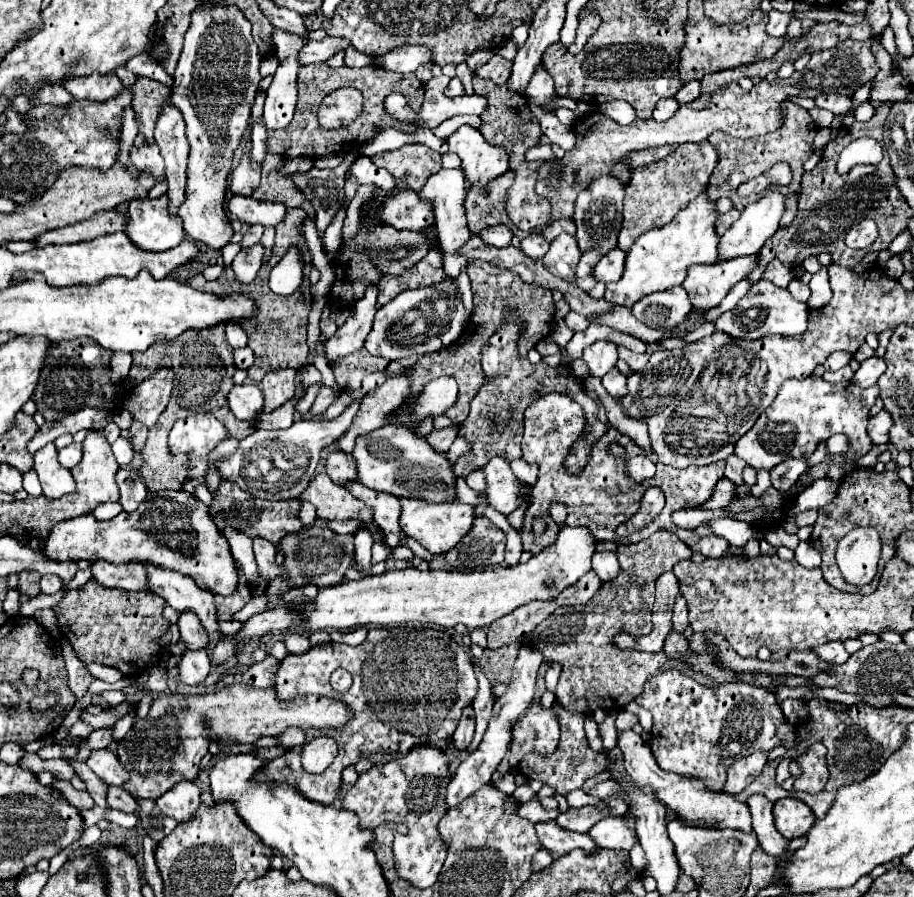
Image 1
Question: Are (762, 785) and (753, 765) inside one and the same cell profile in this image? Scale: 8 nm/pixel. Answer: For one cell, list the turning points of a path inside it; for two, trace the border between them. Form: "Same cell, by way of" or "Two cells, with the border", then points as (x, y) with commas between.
Two cells, with the border (733, 796), (737, 793), (740, 793), (741, 791), (744, 791), (761, 774), (761, 771), (763, 771), (765, 765), (767, 765), (768, 763)

